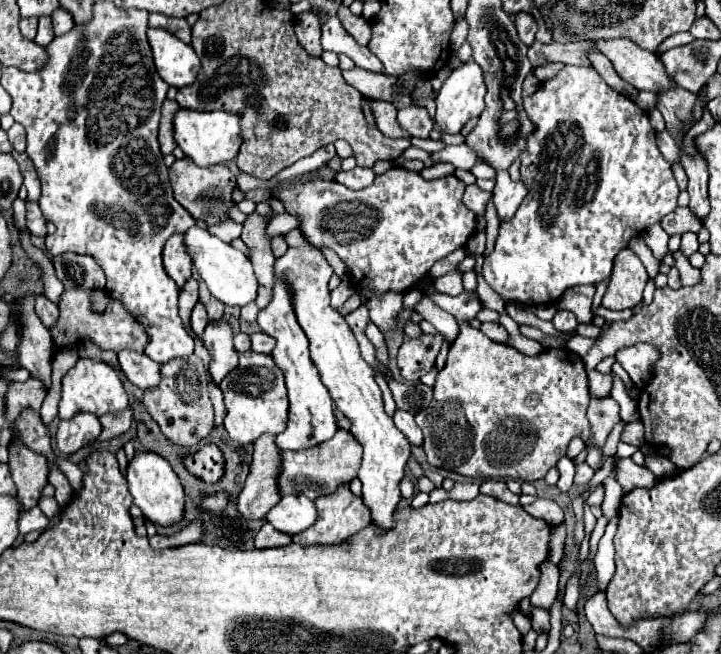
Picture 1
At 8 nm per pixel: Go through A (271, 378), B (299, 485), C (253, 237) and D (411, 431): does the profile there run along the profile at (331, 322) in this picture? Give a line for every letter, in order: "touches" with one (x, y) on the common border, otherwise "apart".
A: apart
B: touches (361, 449)
C: touches (273, 265)
D: touches (400, 430)

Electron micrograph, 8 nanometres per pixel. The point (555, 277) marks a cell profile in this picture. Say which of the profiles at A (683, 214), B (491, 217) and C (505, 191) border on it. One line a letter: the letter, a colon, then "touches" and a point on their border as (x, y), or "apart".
A: touches (669, 214)
B: touches (494, 241)
C: touches (520, 203)

